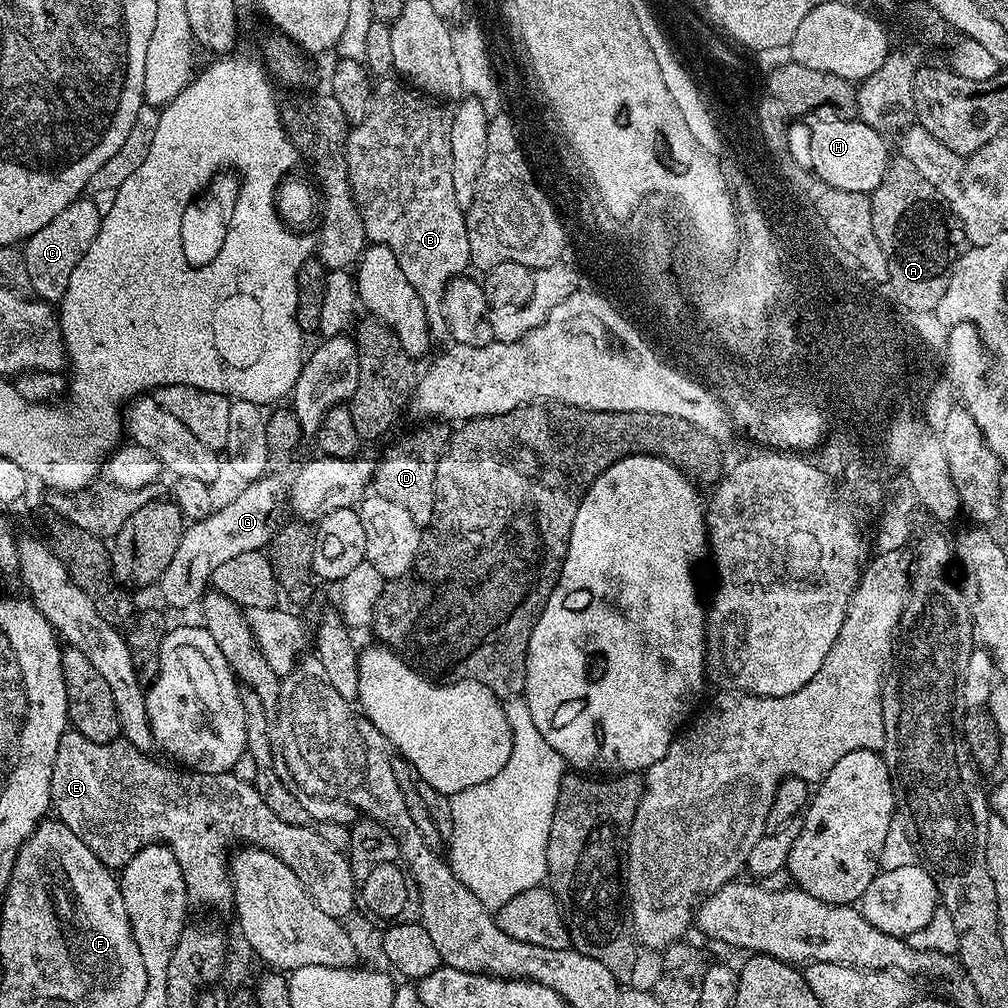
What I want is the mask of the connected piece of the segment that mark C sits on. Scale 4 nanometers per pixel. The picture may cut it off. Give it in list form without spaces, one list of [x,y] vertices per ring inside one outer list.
[[[81,198],[66,206],[54,222],[46,222],[42,230],[38,230],[28,240],[23,241],[22,251],[26,258],[28,283],[31,291],[45,302],[58,302],[66,294],[66,286],[70,286],[70,274],[78,266],[82,254],[94,242],[100,229],[101,217],[98,206],[90,198]]]

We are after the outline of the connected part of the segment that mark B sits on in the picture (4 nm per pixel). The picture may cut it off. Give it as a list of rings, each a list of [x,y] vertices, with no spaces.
[[[384,78],[372,89],[372,97],[366,110],[366,118],[358,122],[348,133],[348,141],[342,146],[342,155],[348,167],[348,181],[352,187],[352,193],[356,199],[358,210],[362,214],[362,222],[366,226],[366,234],[369,241],[374,244],[385,244],[394,254],[400,263],[402,274],[414,286],[414,290],[422,298],[422,306],[428,315],[428,325],[432,327],[433,333],[440,334],[445,331],[444,322],[444,292],[448,288],[451,280],[463,277],[464,271],[470,268],[470,238],[468,237],[468,222],[465,209],[458,206],[458,198],[454,198],[454,162],[452,161],[452,151],[450,150],[450,126],[452,125],[449,113],[443,112],[439,108],[441,105],[435,99],[413,90],[407,83],[396,78]]]

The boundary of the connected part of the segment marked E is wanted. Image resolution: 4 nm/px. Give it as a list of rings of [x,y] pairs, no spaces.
[[[69,730],[65,732],[62,742],[58,742],[58,754],[54,758],[54,774],[52,775],[52,806],[55,819],[61,820],[106,867],[123,870],[136,854],[151,844],[166,844],[171,848],[174,858],[178,858],[178,866],[182,866],[182,874],[186,882],[188,899],[196,904],[229,903],[230,896],[224,892],[200,892],[200,876],[208,884],[225,883],[226,856],[224,860],[224,843],[227,840],[241,840],[239,843],[254,848],[266,848],[270,854],[282,858],[294,874],[298,874],[298,882],[314,898],[324,913],[337,918],[345,918],[357,907],[356,883],[352,877],[352,865],[341,849],[327,844],[316,832],[315,827],[303,824],[282,822],[270,806],[258,794],[255,783],[239,780],[232,772],[206,774],[184,770],[181,776],[155,764],[149,755],[135,748],[129,740],[117,738],[108,744],[99,744],[86,738],[81,732]]]

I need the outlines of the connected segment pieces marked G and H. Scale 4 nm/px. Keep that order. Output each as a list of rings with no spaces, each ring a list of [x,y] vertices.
[[[265,474],[259,480],[243,485],[244,489],[229,504],[215,509],[211,516],[197,519],[185,527],[182,542],[178,542],[178,550],[174,550],[174,558],[170,558],[170,566],[160,575],[158,589],[160,596],[172,608],[188,608],[199,605],[200,597],[206,591],[214,570],[230,562],[230,558],[238,558],[238,554],[250,554],[267,549],[268,543],[276,533],[278,519],[276,515],[280,507],[285,507],[290,496],[290,484],[280,476]]]
[[[800,118],[789,123],[789,152],[803,168],[815,173],[816,177],[829,188],[854,190],[871,193],[882,182],[890,163],[885,137],[866,126],[859,118],[845,120],[816,120],[820,118]]]

